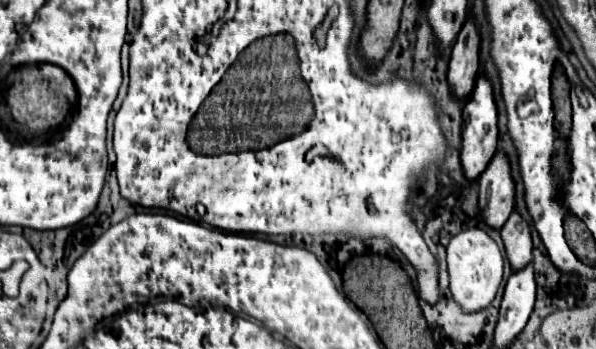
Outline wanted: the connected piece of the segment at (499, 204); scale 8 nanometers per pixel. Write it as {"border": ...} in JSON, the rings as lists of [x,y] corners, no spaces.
{"border":[[[499,148],[479,178],[479,208],[485,222],[501,228],[515,204],[515,182],[507,154]]]}

